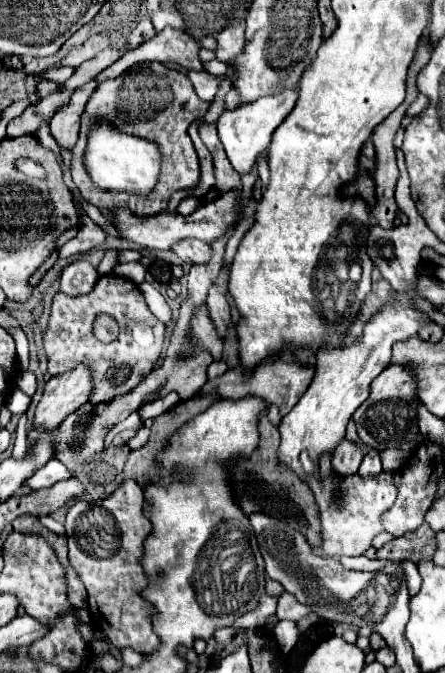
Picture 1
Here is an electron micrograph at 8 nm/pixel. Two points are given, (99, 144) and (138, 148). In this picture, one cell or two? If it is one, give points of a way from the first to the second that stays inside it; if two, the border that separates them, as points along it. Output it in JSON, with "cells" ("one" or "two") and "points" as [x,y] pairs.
{"cells":"one","points":[[118,146]]}

